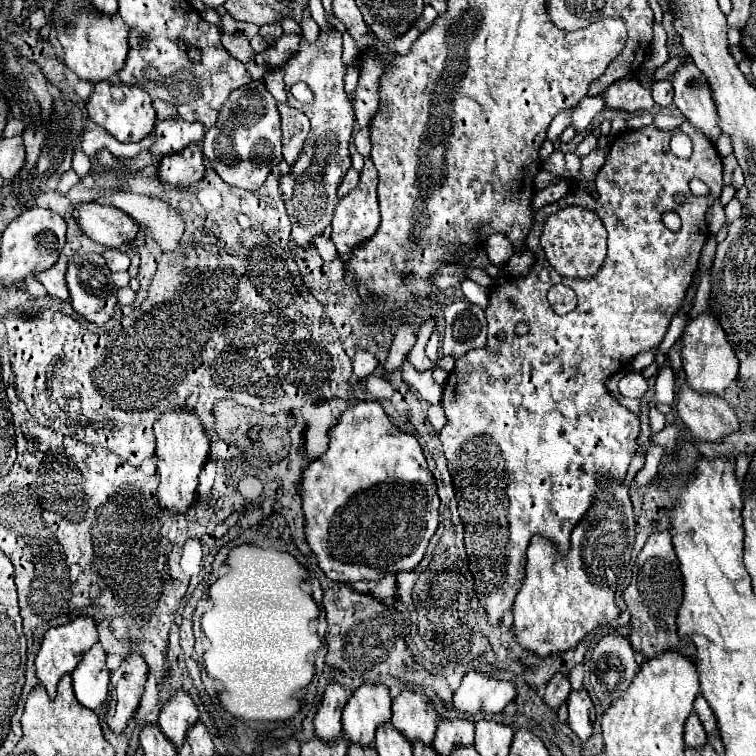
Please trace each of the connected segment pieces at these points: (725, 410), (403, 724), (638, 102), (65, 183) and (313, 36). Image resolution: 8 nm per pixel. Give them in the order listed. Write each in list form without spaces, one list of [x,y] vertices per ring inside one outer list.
[[[686,384],[678,390],[676,408],[696,442],[720,444],[726,436],[740,430],[736,412],[726,400],[716,396],[698,396],[698,392]]]
[[[402,690],[392,700],[392,724],[406,740],[432,744],[438,716],[426,694]]]
[[[636,78],[618,80],[606,88],[602,94],[608,110],[624,110],[624,112],[638,112],[650,110],[654,106],[650,90],[642,88]]]
[[[70,168],[70,170],[64,174],[62,182],[58,184],[58,192],[60,192],[60,194],[66,194],[66,192],[68,192],[68,190],[70,190],[70,188],[76,184],[76,180],[80,180],[80,178],[78,178],[78,174],[76,174],[76,172]]]
[[[306,12],[304,18],[302,18],[302,36],[306,36],[306,42],[310,42],[310,44],[316,44],[318,36],[320,36],[320,28],[318,28],[318,24],[312,20],[310,12]]]

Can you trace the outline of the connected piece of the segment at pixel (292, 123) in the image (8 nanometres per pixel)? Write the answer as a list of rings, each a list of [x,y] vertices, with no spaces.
[[[278,104],[280,116],[282,116],[282,152],[284,160],[288,164],[294,164],[298,160],[302,144],[306,142],[306,136],[310,132],[310,120],[302,116],[300,110],[288,106],[288,104]]]

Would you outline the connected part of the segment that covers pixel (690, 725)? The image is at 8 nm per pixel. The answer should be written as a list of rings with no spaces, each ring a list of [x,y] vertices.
[[[690,714],[684,724],[684,742],[690,748],[700,748],[706,744],[706,732],[696,714]]]

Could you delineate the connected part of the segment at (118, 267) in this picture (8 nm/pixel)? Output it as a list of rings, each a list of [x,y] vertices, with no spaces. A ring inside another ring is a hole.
[[[108,248],[102,256],[106,260],[106,266],[112,272],[122,272],[122,270],[128,270],[128,266],[130,266],[130,258],[126,254],[122,254],[120,250],[116,250],[116,248]]]

